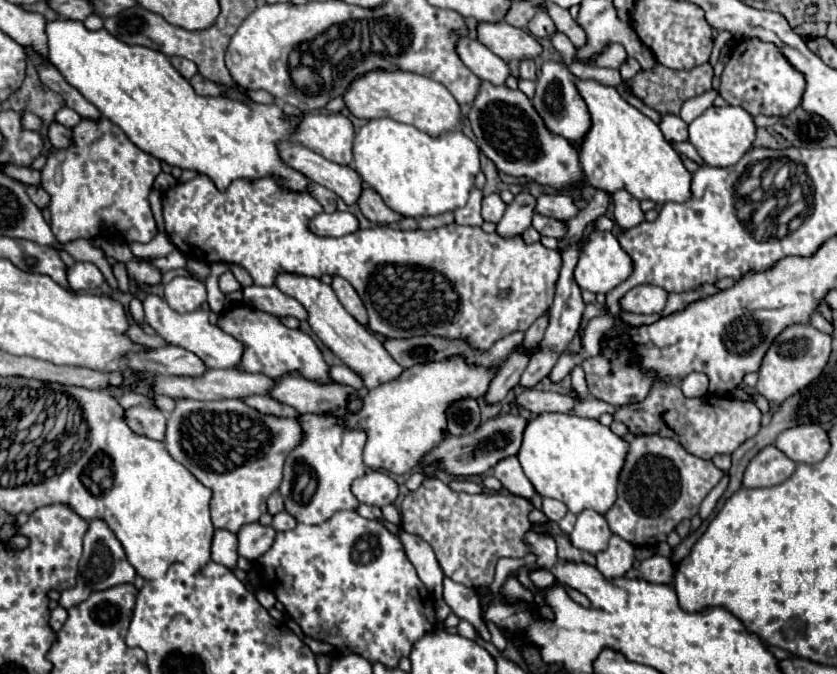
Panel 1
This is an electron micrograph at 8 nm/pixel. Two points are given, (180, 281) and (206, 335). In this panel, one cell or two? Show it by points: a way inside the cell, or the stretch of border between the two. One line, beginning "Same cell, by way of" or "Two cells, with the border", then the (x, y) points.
Two cells, with the border (164, 298), (173, 310), (180, 313), (195, 311), (197, 308), (202, 307), (202, 303), (207, 301)

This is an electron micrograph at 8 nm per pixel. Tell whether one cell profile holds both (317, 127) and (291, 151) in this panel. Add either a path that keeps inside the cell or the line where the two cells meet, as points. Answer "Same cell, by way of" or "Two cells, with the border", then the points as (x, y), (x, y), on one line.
Two cells, with the border (293, 140), (302, 144), (305, 148), (317, 152), (323, 158), (335, 162), (335, 164), (340, 164), (341, 166), (353, 165)

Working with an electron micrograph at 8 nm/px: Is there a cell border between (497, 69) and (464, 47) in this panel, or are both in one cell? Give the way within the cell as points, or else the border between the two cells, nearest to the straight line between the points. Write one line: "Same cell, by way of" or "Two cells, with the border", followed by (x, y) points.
Same cell, by way of (465, 55)

